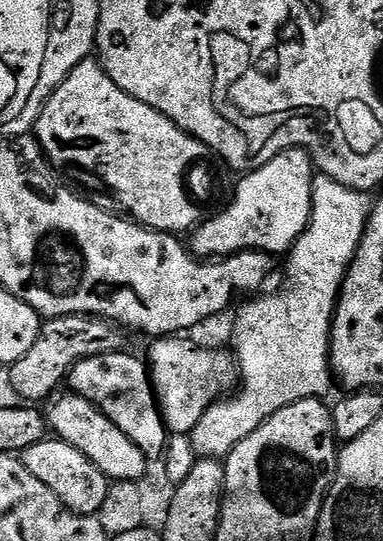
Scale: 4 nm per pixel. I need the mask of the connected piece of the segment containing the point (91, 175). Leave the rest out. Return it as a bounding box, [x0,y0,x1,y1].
[35,57,207,236]

